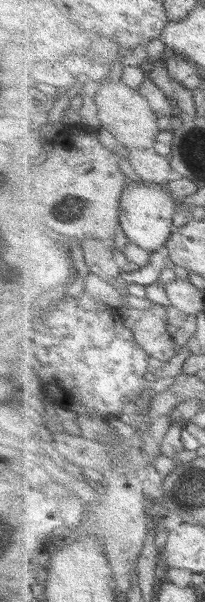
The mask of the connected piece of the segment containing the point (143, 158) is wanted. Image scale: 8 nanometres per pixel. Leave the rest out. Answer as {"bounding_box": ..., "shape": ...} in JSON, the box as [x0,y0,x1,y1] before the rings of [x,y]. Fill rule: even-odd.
{"bounding_box":[128,148,183,184],"shape":[[[155,148],[129,150],[128,158],[135,172],[145,182],[168,184],[180,180],[183,176],[172,166],[172,157],[160,154]]]}

